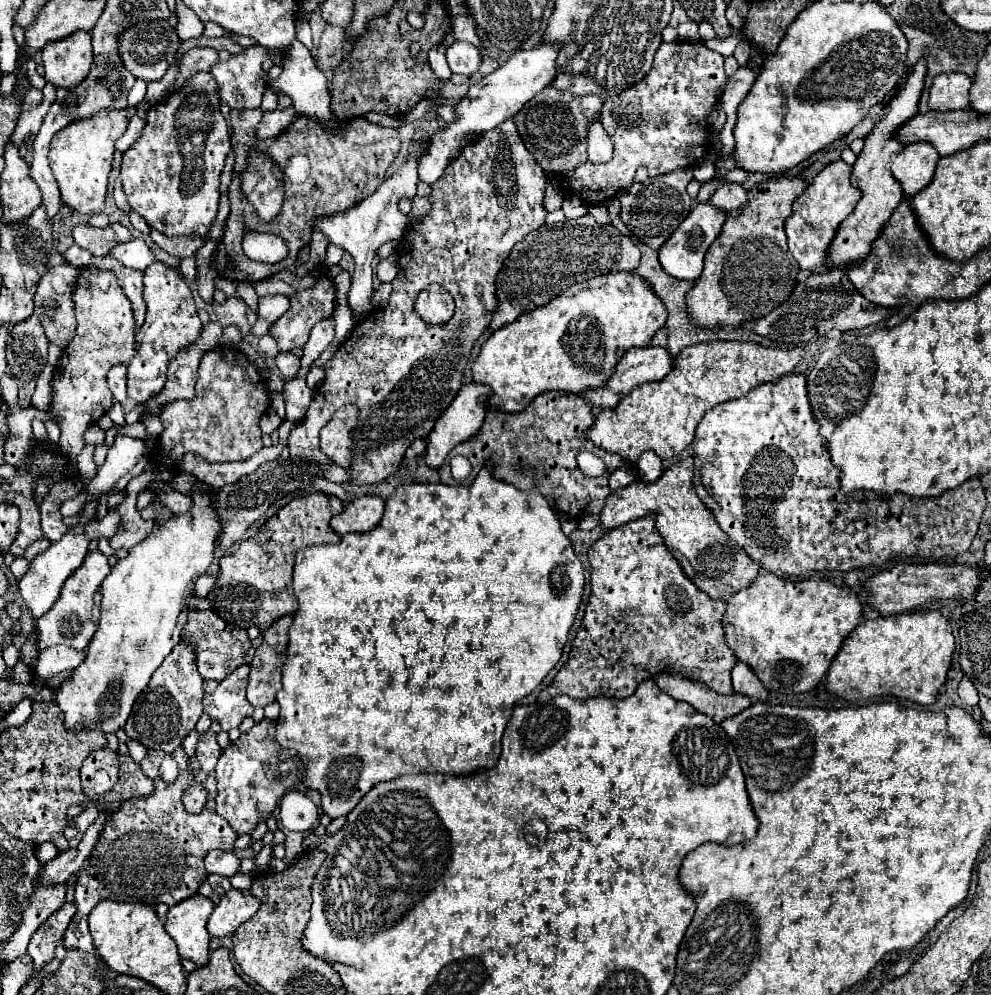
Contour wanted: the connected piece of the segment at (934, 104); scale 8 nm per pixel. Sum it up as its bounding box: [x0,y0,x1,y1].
[929,73,973,111]

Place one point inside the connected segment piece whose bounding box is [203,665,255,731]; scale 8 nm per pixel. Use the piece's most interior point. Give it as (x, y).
(227, 705)

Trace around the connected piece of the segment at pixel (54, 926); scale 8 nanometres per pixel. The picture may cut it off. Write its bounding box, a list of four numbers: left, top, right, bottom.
[27,903,75,977]

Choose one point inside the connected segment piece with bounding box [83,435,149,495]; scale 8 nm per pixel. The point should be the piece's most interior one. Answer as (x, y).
(127, 458)

